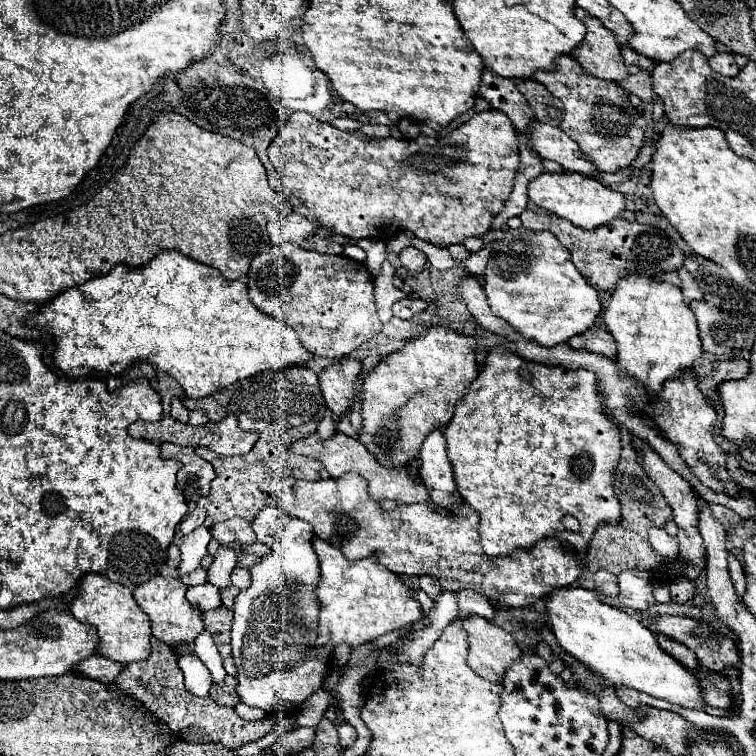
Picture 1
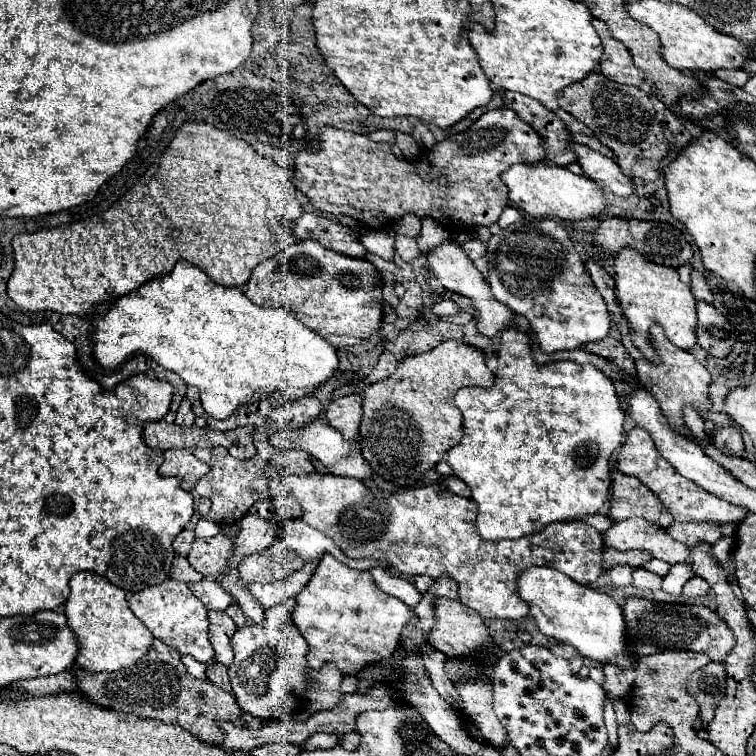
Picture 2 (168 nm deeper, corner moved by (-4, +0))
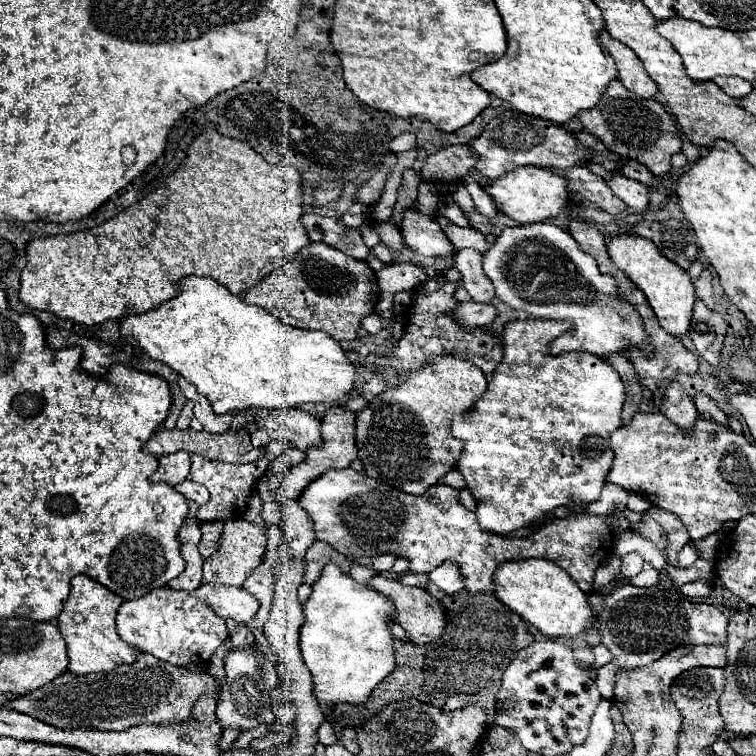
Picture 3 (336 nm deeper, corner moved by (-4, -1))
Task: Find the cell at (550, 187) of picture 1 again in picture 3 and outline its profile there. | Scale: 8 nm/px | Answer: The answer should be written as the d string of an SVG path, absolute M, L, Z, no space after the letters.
M525 165L519 169L507 171L503 177L487 181L487 185L483 185L483 189L493 199L499 213L515 219L521 225L529 225L529 223L537 223L537 221L555 217L561 209L565 209L571 203L571 191L567 189L567 181L563 177L551 173L549 169L541 169L541 167L533 167L533 165Z

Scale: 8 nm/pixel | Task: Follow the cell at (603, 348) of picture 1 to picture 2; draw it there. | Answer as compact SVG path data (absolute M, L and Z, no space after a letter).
M607 336L607 338L597 340L597 342L587 342L583 348L593 352L593 354L601 354L603 358L613 360L625 372L625 378L629 382L635 382L635 362L633 362L633 358L629 356L629 352L625 350L625 346L619 340Z

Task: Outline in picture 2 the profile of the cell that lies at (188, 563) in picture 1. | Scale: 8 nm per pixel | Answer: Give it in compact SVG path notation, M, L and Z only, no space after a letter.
M201 518L197 522L197 526L195 526L195 538L211 538L211 536L215 536L219 532L221 532L221 526L215 526L213 522L209 522L205 518Z

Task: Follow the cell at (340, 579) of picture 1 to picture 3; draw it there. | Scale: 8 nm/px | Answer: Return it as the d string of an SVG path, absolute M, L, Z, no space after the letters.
M333 563L313 585L313 593L303 605L305 623L301 627L301 653L313 675L313 693L325 707L339 703L361 705L369 693L393 671L393 635L389 631L389 615L393 603L377 591L369 591L351 575L341 573Z

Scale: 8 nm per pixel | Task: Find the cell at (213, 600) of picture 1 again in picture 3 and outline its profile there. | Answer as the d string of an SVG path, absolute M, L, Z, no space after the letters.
M215 583L201 585L195 595L203 599L213 611L223 619L233 619L237 623L249 623L259 611L259 601L245 589L237 587L217 587Z

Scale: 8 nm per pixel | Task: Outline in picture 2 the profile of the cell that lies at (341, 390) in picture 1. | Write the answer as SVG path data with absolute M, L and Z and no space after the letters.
M349 394L343 398L333 400L325 416L329 424L339 430L345 438L357 440L359 438L359 422L361 422L361 396L359 394Z

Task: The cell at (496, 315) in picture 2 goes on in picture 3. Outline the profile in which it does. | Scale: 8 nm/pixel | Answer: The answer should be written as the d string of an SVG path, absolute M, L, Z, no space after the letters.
M415 207L405 209L399 229L401 229L405 245L411 247L413 251L417 251L421 255L429 255L429 257L451 255L453 245L445 237L439 223L435 219L431 219L429 215L419 213L419 209L415 209Z

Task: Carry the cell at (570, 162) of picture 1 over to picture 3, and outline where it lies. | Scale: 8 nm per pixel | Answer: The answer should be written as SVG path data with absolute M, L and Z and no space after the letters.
M613 171L611 179L607 179L607 185L631 209L635 209L635 211L645 211L647 209L647 205L649 205L649 187L637 183L635 179L619 175L617 171Z

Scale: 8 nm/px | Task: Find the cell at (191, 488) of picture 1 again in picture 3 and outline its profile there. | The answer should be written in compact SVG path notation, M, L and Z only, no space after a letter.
M177 451L177 453L171 453L171 455L163 455L159 459L157 471L149 479L151 481L163 481L167 485L177 485L177 483L187 479L189 467L191 467L191 461L189 461L187 451Z

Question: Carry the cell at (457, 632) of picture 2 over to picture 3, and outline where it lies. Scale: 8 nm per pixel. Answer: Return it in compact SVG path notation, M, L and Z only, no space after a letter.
M383 575L371 577L367 585L371 589L383 593L385 597L389 597L389 601L395 605L393 621L397 621L407 631L407 637L413 643L417 643L417 645L431 643L433 639L437 639L437 635L441 635L441 627L445 627L445 623L441 623L441 607L437 607L437 599L433 599L427 591L417 589L417 587L405 587L405 585L397 583L395 579L389 579Z

